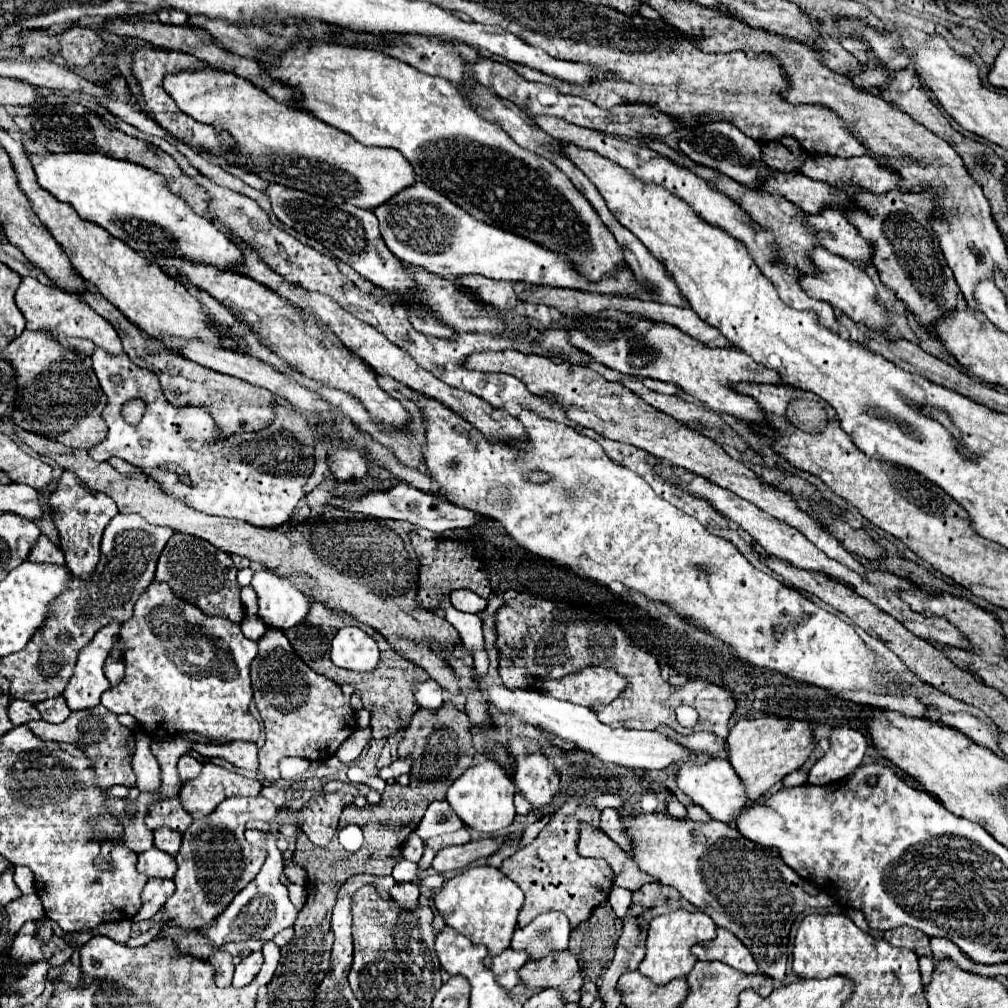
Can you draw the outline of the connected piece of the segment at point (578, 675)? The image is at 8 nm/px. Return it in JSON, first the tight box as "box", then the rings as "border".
{"box":[531,666,627,708],"border":[[[595,666],[595,668],[583,668],[555,682],[531,678],[531,684],[549,696],[589,708],[593,704],[609,704],[611,700],[615,700],[625,690],[627,680],[619,676],[615,670],[605,670],[601,666]]]}

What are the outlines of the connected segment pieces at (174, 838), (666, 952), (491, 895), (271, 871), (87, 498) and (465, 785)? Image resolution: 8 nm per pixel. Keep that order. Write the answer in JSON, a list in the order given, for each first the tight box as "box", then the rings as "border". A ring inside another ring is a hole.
[{"box":[153,828,181,854],"border":[[[159,828],[155,830],[155,842],[153,842],[159,850],[167,852],[167,854],[177,854],[179,846],[181,846],[181,834],[179,830],[167,830],[167,828]]]},{"box":[639,910,715,986],"border":[[[675,910],[665,916],[657,916],[649,924],[649,936],[647,936],[647,954],[643,962],[639,964],[639,972],[649,978],[651,982],[663,986],[675,978],[683,978],[691,972],[697,958],[691,954],[691,946],[699,942],[707,942],[715,938],[715,922],[701,910],[697,912],[685,912]]]},{"box":[433,866,523,958],"border":[[[477,866],[445,882],[433,900],[437,912],[443,916],[449,928],[467,936],[471,942],[483,944],[493,958],[511,944],[511,934],[517,926],[517,914],[523,906],[523,892],[501,870],[491,866]]]},{"box":[199,830,299,948],"border":[[[247,830],[245,838],[251,844],[267,844],[269,856],[267,856],[263,868],[259,870],[257,878],[231,900],[231,904],[227,906],[227,910],[223,910],[223,914],[219,914],[219,918],[215,920],[217,924],[211,922],[211,926],[207,926],[207,930],[199,930],[207,938],[207,942],[215,948],[219,948],[227,942],[245,942],[249,938],[271,940],[281,930],[293,926],[297,920],[297,914],[299,914],[299,910],[291,904],[291,900],[287,896],[287,888],[279,882],[281,870],[283,870],[283,858],[281,858],[279,848],[275,846],[277,834],[271,834],[271,832],[261,834],[259,830]]]},{"box":[49,472,117,580],"border":[[[63,472],[57,484],[57,492],[49,496],[49,506],[53,512],[55,528],[59,532],[59,548],[65,554],[65,566],[75,576],[87,580],[99,562],[101,534],[109,520],[117,514],[115,502],[101,492],[89,490],[73,472]]]},{"box":[447,760,515,834],"border":[[[487,760],[479,766],[465,770],[465,774],[453,782],[453,786],[447,792],[447,802],[451,804],[455,814],[463,820],[465,826],[469,826],[477,832],[493,834],[497,830],[507,828],[513,822],[513,818],[515,818],[513,796],[515,796],[513,780],[505,776],[505,772],[501,770],[501,766],[497,762]]]}]

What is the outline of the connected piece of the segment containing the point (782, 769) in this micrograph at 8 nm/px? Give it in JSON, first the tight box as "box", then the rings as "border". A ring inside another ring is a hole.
{"box":[727,714,815,800],"border":[[[775,714],[763,716],[759,720],[739,720],[731,728],[727,744],[729,744],[729,762],[739,774],[739,778],[745,782],[751,800],[759,800],[787,774],[799,770],[815,750],[813,730],[805,720],[775,718]]]}

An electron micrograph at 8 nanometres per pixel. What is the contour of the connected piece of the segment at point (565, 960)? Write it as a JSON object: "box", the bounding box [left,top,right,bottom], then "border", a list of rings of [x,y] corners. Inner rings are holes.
{"box":[519,950,581,1002],"border":[[[569,950],[549,954],[545,960],[539,962],[527,962],[523,970],[519,970],[519,980],[527,988],[535,990],[557,988],[565,1002],[579,1002],[581,998],[581,968],[577,958]]]}

